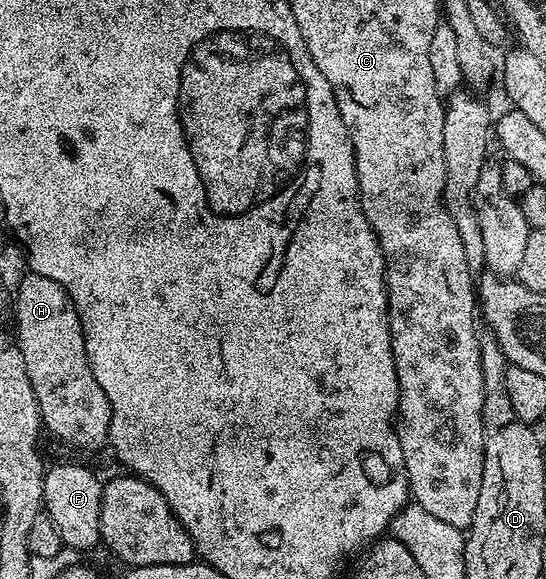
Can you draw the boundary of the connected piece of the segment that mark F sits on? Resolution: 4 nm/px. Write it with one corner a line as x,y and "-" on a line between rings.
55,464
46,469
43,474
43,507
45,515
57,526
64,545
68,549
76,548
83,552
86,548
100,547
103,534
103,485
83,464

